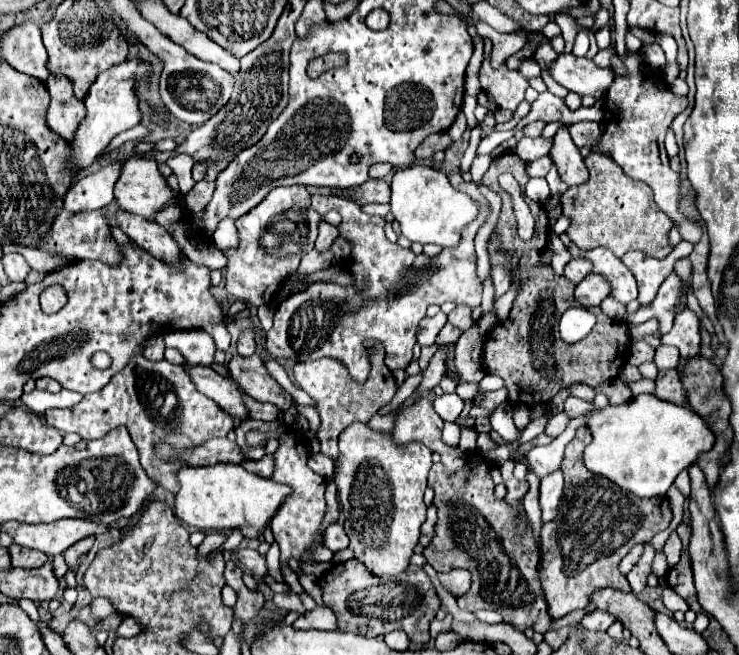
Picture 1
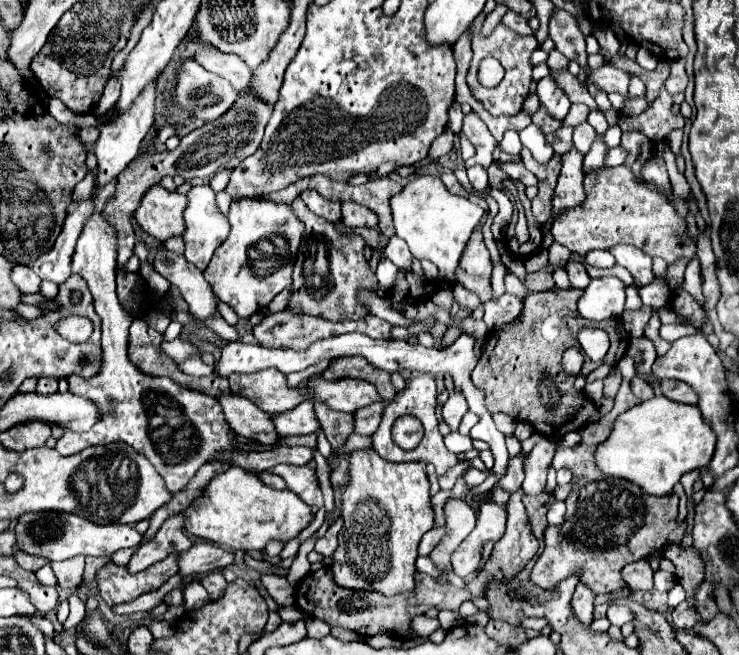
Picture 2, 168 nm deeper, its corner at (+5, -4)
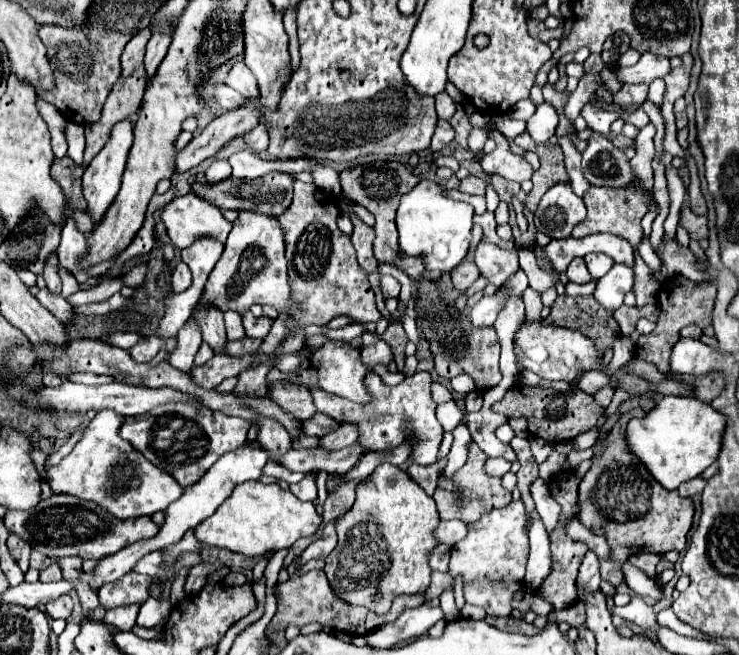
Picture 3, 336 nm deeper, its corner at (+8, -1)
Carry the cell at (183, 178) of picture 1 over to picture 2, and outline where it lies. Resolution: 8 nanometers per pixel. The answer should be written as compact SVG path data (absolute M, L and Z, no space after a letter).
M193 186L187 194L187 208L183 212L183 222L185 222L185 232L183 232L183 240L185 240L185 258L195 264L199 270L205 270L215 248L219 244L223 244L223 240L229 234L229 220L219 212L217 202L215 202L215 192L207 186Z

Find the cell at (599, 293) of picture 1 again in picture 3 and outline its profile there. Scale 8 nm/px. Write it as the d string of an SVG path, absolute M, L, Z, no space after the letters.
M614 265L602 279L598 279L594 297L600 305L604 305L608 311L616 311L624 295L634 285L634 269L628 265Z

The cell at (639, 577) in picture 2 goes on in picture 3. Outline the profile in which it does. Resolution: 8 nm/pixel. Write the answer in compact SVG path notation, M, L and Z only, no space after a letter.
M646 553L646 555L634 555L630 557L630 561L640 567L642 571L646 571L650 577L656 577L656 565L662 561L660 555L654 555L654 553Z

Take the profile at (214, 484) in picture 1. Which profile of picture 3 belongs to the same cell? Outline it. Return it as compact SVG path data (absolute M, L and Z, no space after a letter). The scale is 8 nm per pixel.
M246 481L234 489L212 517L194 527L194 533L196 539L206 545L222 547L244 557L264 557L270 551L292 547L300 537L312 537L320 523L322 515L318 515L314 505L300 501L292 491L260 481Z

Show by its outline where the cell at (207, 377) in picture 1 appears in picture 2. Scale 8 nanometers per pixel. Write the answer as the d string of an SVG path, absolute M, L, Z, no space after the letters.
M223 392L219 394L217 400L223 408L225 420L235 430L235 434L257 440L259 444L265 446L277 442L279 436L275 432L275 426L271 424L269 414L251 404L251 400L233 392Z

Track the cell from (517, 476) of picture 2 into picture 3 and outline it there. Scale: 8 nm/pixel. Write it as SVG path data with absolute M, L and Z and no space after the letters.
M484 403L484 407L480 411L466 415L466 427L468 427L472 439L488 453L488 457L504 455L508 461L516 461L516 455L514 455L512 447L504 445L494 435L494 429L504 425L506 421L508 421L508 417L504 417L500 413L494 413L488 403Z

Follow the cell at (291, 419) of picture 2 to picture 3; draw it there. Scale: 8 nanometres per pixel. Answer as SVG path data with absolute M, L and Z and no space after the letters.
M316 413L316 417L312 417L312 421L304 423L304 433L306 435L314 435L314 437L324 437L326 433L334 431L340 423L334 421L332 417L324 415L324 413Z

